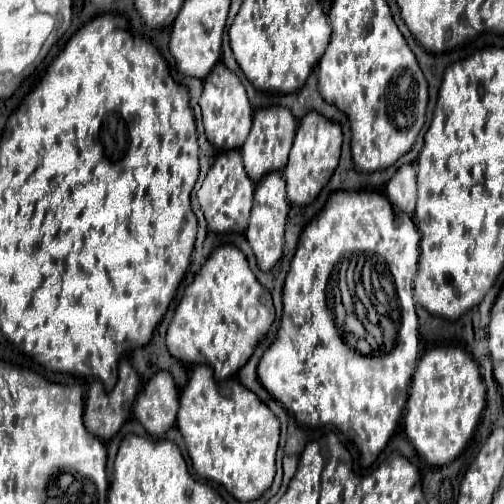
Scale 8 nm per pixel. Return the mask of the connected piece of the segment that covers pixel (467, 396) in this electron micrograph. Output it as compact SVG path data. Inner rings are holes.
M439 346L419 360L405 414L405 434L417 454L431 466L453 462L473 438L485 408L485 384L473 356L457 346Z

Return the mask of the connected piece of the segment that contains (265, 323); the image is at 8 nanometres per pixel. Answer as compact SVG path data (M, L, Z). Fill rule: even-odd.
M227 244L217 248L201 268L201 274L187 286L185 296L175 310L165 336L169 354L187 366L211 366L217 382L237 376L237 370L245 366L257 344L269 334L275 320L271 294L267 292L265 306L259 302L263 292L263 286L249 270L247 258L237 246ZM251 310L255 310L255 318L249 314Z

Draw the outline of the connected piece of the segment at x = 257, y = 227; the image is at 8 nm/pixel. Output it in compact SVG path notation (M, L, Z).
M269 174L269 178L265 178L265 182L259 182L255 188L253 210L247 228L247 242L255 252L257 264L263 272L269 272L283 254L283 244L285 244L283 230L285 230L287 214L289 214L289 202L285 198L285 180L281 174Z

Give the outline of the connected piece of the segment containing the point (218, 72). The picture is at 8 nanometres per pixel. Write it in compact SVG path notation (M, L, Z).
M219 62L209 72L209 78L205 78L205 86L203 86L199 106L203 112L203 126L205 126L207 140L215 148L219 148L221 152L239 150L243 146L249 130L251 130L253 110L251 110L251 104L247 100L247 94L245 94L241 80L231 70L227 70L227 66L223 62Z

